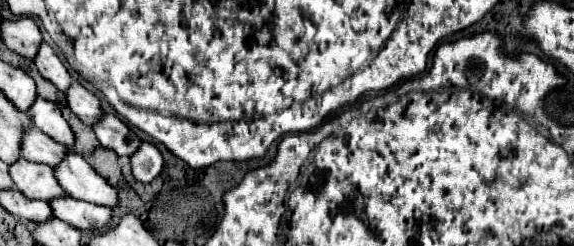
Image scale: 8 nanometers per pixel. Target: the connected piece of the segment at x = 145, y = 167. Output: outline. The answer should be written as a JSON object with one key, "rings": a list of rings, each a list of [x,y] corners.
{"rings":[[[141,142],[139,148],[129,156],[129,160],[131,160],[131,174],[139,182],[151,182],[163,170],[161,152],[149,142]]]}

